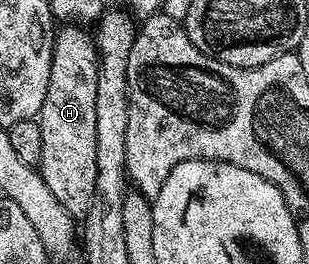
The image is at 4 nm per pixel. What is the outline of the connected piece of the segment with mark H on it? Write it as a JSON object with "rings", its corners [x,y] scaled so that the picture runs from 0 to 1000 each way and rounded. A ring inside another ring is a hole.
{"rings":[[[243,87],[188,106],[159,326],[123,436],[133,481],[133,602],[120,629],[172,746],[230,822],[265,830],[301,769],[314,686],[314,299],[320,223],[304,136]]]}

